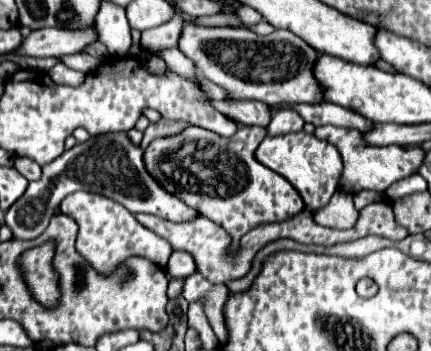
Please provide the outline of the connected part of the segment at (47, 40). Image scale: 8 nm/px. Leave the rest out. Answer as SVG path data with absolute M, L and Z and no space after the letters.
M87 26L83 30L65 30L65 28L41 28L33 30L21 50L17 54L27 56L65 56L65 54L79 54L91 42L97 40L95 26Z

